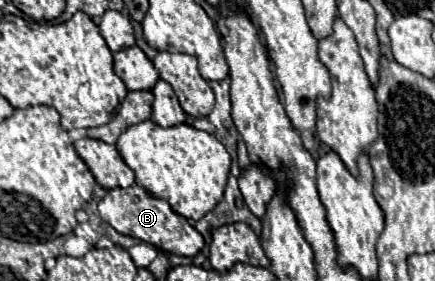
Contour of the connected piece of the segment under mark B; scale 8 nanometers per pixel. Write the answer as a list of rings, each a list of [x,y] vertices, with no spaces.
[[[132,185],[126,189],[120,187],[110,189],[106,197],[98,203],[98,211],[102,221],[110,223],[118,233],[150,243],[162,251],[184,255],[184,257],[196,257],[204,247],[204,237],[188,223],[186,217],[178,215],[164,199],[150,195],[140,185]]]

